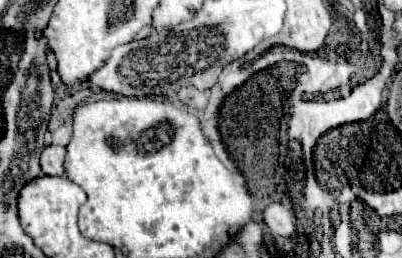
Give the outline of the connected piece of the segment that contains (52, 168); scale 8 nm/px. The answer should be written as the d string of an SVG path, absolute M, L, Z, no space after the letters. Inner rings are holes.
M49 145L41 153L41 169L45 175L63 175L63 159L65 147Z

